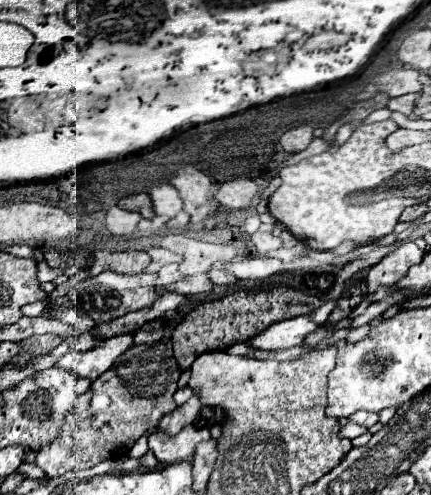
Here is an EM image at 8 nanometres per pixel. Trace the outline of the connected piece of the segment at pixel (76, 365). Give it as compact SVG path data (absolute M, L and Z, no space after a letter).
M118 335L112 339L104 339L90 351L68 351L56 367L64 367L66 371L74 371L80 377L88 377L90 381L98 379L104 371L108 371L114 361L134 345L134 335Z

